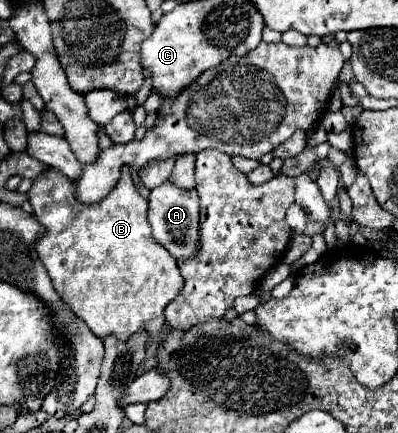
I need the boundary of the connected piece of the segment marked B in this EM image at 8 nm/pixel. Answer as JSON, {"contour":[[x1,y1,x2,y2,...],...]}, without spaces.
{"contour":[[127,167,117,187,99,203,83,205,73,197,75,181,49,169,33,181,29,203,47,233,35,249,43,261,55,291,83,319,97,337,115,335,127,341,137,331,147,331,155,341,163,335,165,307,183,289,177,259,151,237,147,199,139,195]]}

